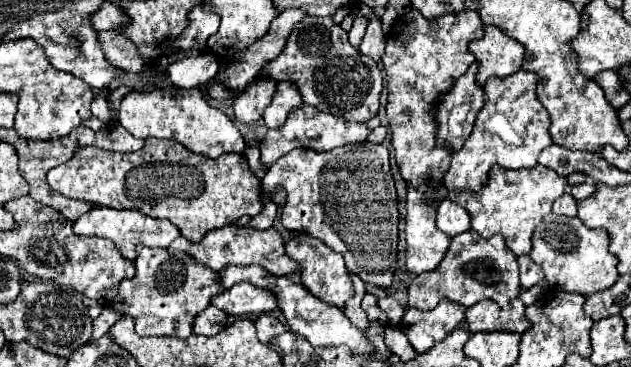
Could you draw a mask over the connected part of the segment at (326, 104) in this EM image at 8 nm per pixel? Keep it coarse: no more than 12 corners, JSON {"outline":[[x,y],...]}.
{"outline":[[305,16],[269,62],[305,104],[363,122],[381,72],[333,18]]}

